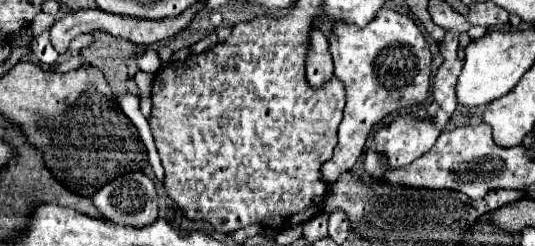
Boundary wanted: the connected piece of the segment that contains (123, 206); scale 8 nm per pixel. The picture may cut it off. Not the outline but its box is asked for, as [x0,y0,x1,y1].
[92,172,158,226]

